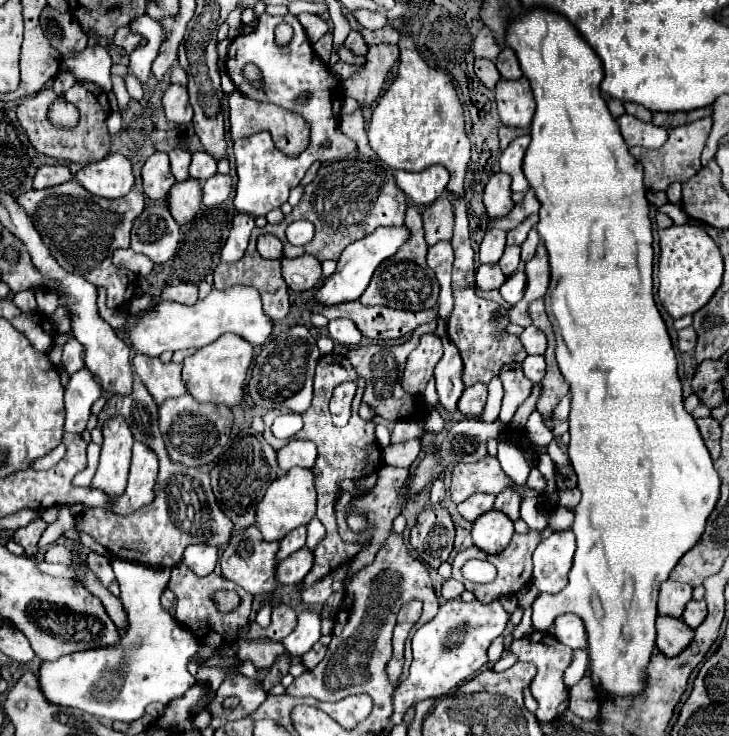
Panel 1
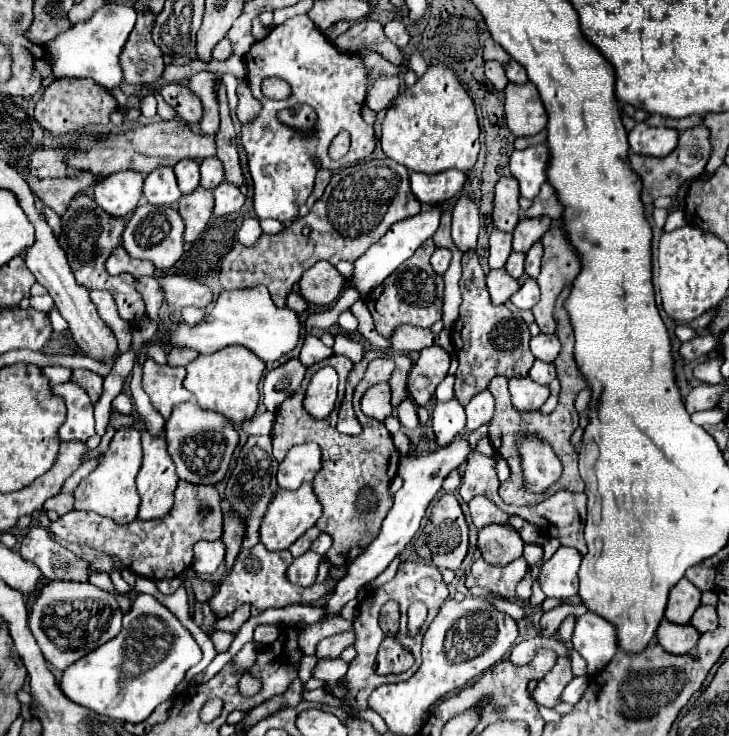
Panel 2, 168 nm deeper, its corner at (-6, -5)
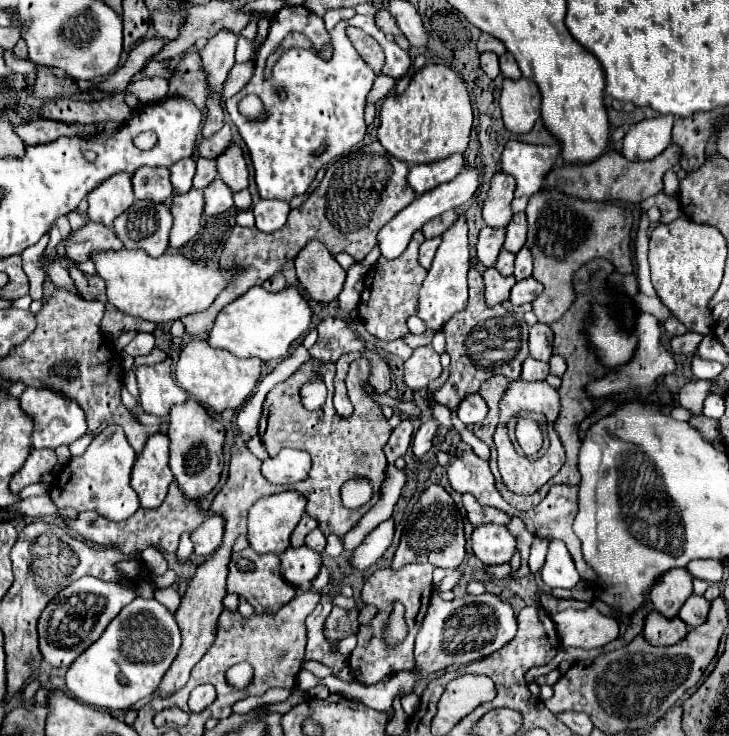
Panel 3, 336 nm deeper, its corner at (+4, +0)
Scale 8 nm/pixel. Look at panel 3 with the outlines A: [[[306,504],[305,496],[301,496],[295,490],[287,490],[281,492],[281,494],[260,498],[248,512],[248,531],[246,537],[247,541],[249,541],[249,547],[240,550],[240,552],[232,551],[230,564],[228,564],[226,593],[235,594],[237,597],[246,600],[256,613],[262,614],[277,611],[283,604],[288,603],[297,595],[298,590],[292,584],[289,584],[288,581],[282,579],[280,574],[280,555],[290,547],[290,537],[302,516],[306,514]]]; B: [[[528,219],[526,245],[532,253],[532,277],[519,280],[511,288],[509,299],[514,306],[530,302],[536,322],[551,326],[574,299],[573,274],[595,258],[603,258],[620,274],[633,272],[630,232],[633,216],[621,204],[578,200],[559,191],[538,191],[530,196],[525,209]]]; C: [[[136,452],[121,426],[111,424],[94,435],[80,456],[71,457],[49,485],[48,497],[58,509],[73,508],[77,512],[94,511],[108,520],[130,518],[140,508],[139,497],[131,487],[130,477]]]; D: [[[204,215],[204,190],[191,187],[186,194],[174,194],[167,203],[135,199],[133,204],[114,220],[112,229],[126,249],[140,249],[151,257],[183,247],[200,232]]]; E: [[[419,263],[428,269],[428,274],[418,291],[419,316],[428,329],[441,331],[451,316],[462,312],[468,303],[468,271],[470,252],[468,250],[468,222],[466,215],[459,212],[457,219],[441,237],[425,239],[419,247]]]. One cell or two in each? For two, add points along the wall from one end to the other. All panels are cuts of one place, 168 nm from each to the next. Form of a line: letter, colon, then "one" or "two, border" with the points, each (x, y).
A: two, border (249, 547), (258, 553), (271, 552), (279, 555)
B: two, border (532, 277), (541, 285), (541, 291), (530, 302)
C: one
D: two, border (168, 203), (172, 216), (172, 224), (168, 234), (169, 249)
E: two, border (440, 237), (441, 241), (436, 248), (428, 269)

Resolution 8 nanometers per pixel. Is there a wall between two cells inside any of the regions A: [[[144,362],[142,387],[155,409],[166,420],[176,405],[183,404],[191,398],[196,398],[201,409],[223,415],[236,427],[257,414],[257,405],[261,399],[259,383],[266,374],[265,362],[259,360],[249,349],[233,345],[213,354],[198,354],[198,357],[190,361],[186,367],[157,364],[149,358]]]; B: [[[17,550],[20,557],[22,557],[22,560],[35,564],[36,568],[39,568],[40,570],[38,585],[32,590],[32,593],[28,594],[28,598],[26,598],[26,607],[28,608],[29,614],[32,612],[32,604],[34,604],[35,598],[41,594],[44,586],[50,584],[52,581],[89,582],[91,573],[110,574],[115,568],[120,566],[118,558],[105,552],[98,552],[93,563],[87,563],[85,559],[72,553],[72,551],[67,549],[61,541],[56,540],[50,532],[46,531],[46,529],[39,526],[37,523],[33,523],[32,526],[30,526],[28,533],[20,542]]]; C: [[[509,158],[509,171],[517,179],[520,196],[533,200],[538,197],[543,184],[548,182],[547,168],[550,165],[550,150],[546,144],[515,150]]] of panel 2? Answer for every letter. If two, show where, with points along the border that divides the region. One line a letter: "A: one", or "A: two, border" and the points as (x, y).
A: two, border (185, 367), (182, 384), (194, 397)
B: one
C: one

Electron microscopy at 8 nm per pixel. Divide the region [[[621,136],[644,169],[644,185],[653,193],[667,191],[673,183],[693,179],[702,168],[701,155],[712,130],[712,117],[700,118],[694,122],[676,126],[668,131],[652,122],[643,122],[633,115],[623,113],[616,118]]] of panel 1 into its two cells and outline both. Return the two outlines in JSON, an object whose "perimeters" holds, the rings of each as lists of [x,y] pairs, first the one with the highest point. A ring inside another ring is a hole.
{"perimeters":[[[[623,113],[616,118],[621,136],[628,149],[643,147],[645,149],[661,148],[668,139],[668,130],[652,122],[643,122],[633,115]]],[[[712,117],[700,118],[694,122],[676,126],[668,131],[668,139],[661,148],[645,149],[643,147],[634,147],[631,149],[644,169],[644,185],[647,191],[653,193],[658,191],[667,191],[673,183],[686,182],[693,179],[697,172],[702,168],[701,155],[704,151],[707,140],[712,130]]]]}

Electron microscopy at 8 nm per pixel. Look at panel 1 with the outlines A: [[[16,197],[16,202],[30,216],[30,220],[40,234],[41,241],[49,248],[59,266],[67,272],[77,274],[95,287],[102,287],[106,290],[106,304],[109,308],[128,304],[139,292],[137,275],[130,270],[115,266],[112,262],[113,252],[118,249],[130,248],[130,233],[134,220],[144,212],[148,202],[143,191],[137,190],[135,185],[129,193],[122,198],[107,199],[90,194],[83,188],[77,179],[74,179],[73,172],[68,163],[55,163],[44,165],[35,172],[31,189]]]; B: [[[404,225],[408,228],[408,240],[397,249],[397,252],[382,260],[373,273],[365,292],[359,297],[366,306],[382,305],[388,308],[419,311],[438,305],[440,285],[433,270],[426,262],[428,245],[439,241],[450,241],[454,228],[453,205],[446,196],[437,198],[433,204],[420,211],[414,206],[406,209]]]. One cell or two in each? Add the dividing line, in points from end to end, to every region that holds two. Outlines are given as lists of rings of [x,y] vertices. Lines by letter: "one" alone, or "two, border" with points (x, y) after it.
A: two, border (73, 179), (51, 187), (32, 187)
B: two, border (421, 212), (423, 237), (428, 244)

